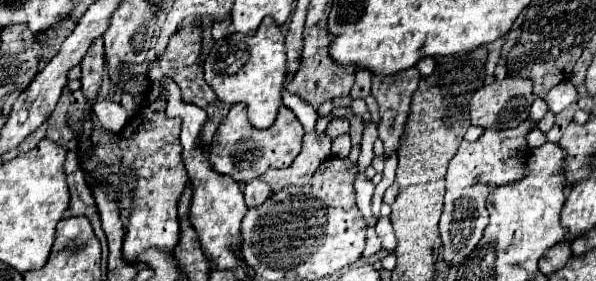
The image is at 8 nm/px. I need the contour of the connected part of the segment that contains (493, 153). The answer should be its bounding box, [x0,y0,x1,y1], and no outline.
[440,120,536,264]

